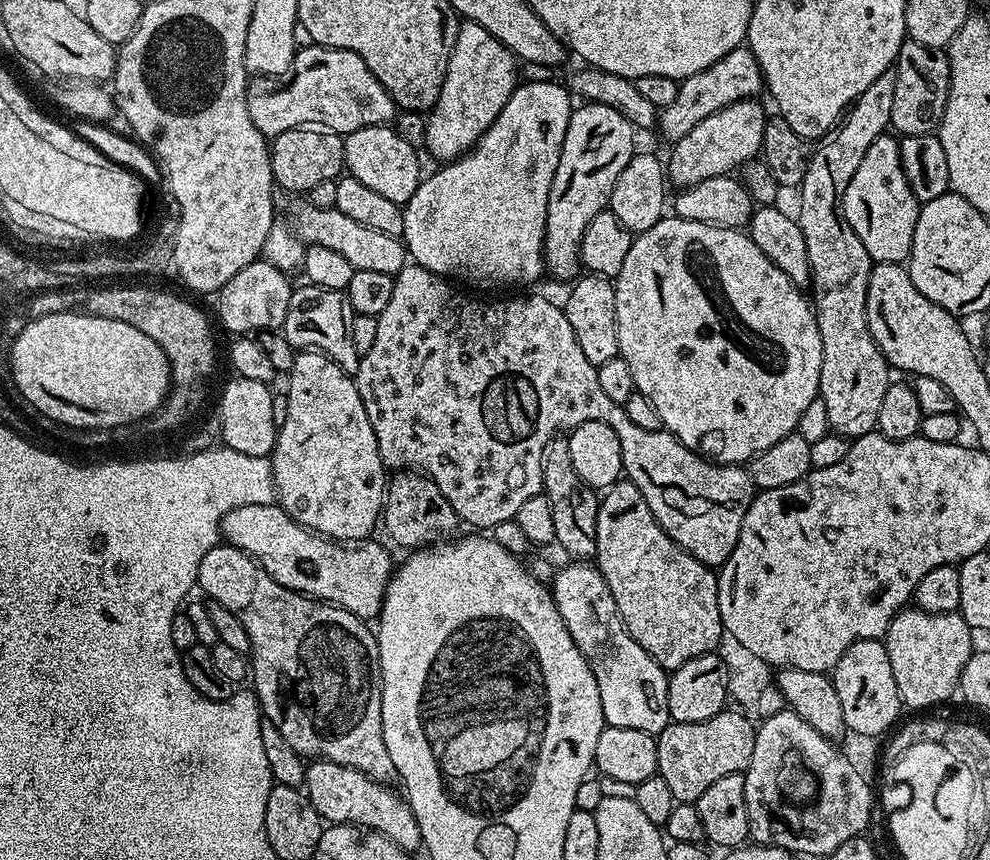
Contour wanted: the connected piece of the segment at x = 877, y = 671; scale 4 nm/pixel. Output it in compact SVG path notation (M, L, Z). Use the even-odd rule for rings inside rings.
M883 639L854 642L846 654L838 658L830 675L834 690L838 690L838 699L842 702L842 718L848 732L880 738L884 736L884 731L887 733L901 719L902 701L898 694L898 682L894 682L894 669L890 667L890 654Z

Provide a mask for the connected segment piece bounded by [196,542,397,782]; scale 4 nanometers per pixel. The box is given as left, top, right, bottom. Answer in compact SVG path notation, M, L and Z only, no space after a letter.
M227 542L214 545L205 554L202 566L198 566L196 582L199 591L204 591L211 603L226 606L226 610L242 622L246 634L250 634L250 684L256 687L254 696L260 701L263 719L278 726L282 738L294 746L299 756L338 762L366 774L371 780L392 782L397 779L394 762L390 762L390 754L386 754L386 742L382 738L382 694L376 633L365 621L311 596L298 598L298 592L274 582L257 560Z

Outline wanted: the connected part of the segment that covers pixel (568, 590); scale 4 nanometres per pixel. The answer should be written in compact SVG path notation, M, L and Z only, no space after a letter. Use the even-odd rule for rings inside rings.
M568 562L550 581L550 591L574 638L574 646L582 650L594 678L598 682L598 698L602 698L602 714L605 725L626 726L626 730L642 730L657 737L670 723L668 714L669 673L626 630L614 606L614 594L602 578L600 569L588 562Z

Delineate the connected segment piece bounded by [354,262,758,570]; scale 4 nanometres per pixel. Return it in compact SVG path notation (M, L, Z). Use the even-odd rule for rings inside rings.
M414 262L405 263L401 272L394 277L394 290L390 293L390 303L386 310L376 317L378 322L378 335L374 337L374 346L360 357L360 365L354 374L356 389L362 398L362 406L366 406L366 418L370 418L370 426L374 426L374 438L378 442L378 454L382 458L385 469L388 470L412 470L416 469L430 477L434 486L454 506L457 517L468 524L473 524L476 530L492 530L499 524L515 521L522 502L541 495L544 487L544 451L549 442L557 434L571 433L572 429L582 423L582 418L606 422L618 434L618 442L622 446L622 462L624 463L623 475L642 490L642 498L646 498L646 506L650 506L650 514L670 534L670 538L682 550L686 550L698 562L707 564L709 568L716 570L727 562L734 546L738 542L738 534L742 530L742 518L746 518L746 510L750 510L752 497L758 489L752 482L752 475L747 467L735 464L713 464L711 460L699 456L690 451L683 442L664 428L658 430L642 430L635 422L630 422L623 404L614 402L602 391L602 385L598 383L598 367L582 354L582 346L578 346L578 338L574 338L574 330L566 318L563 307L559 303L547 300L544 296L508 296L505 300L492 300L487 304L484 300L475 300L472 296L463 296L456 292L457 285L451 279L434 274Z

